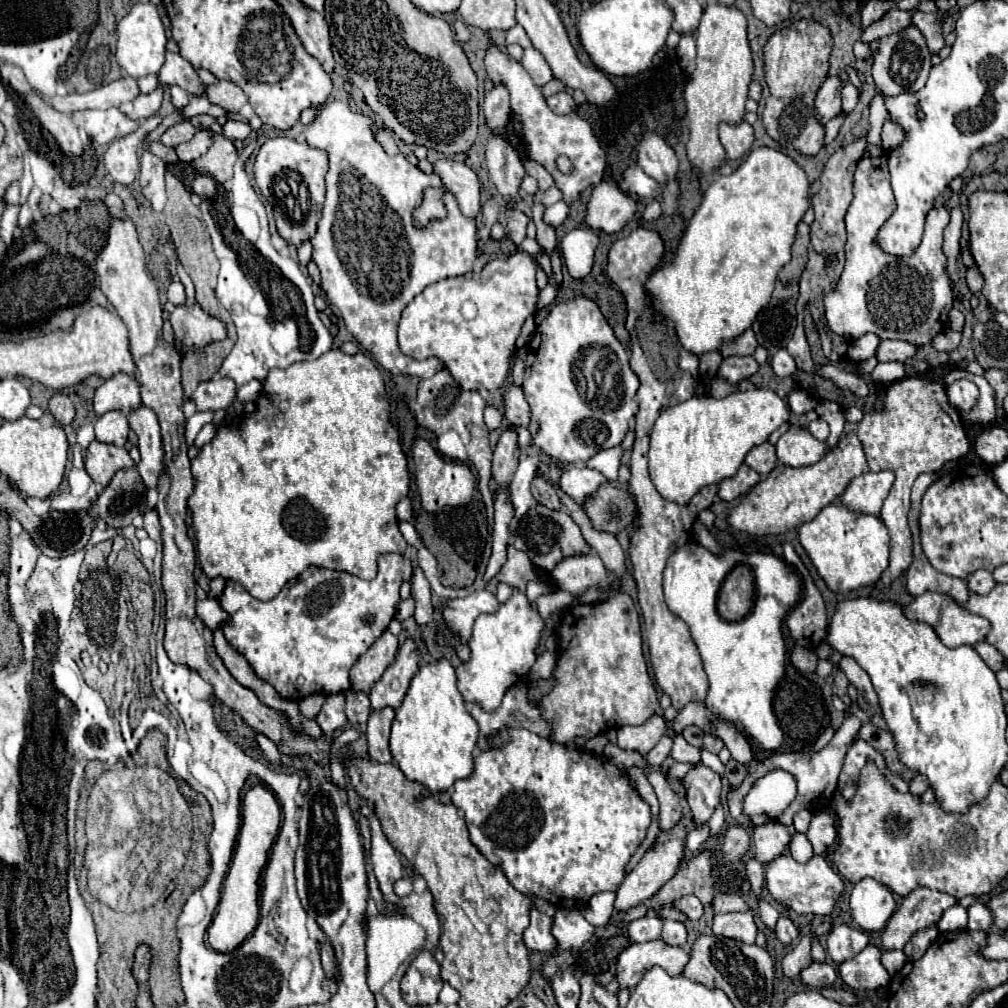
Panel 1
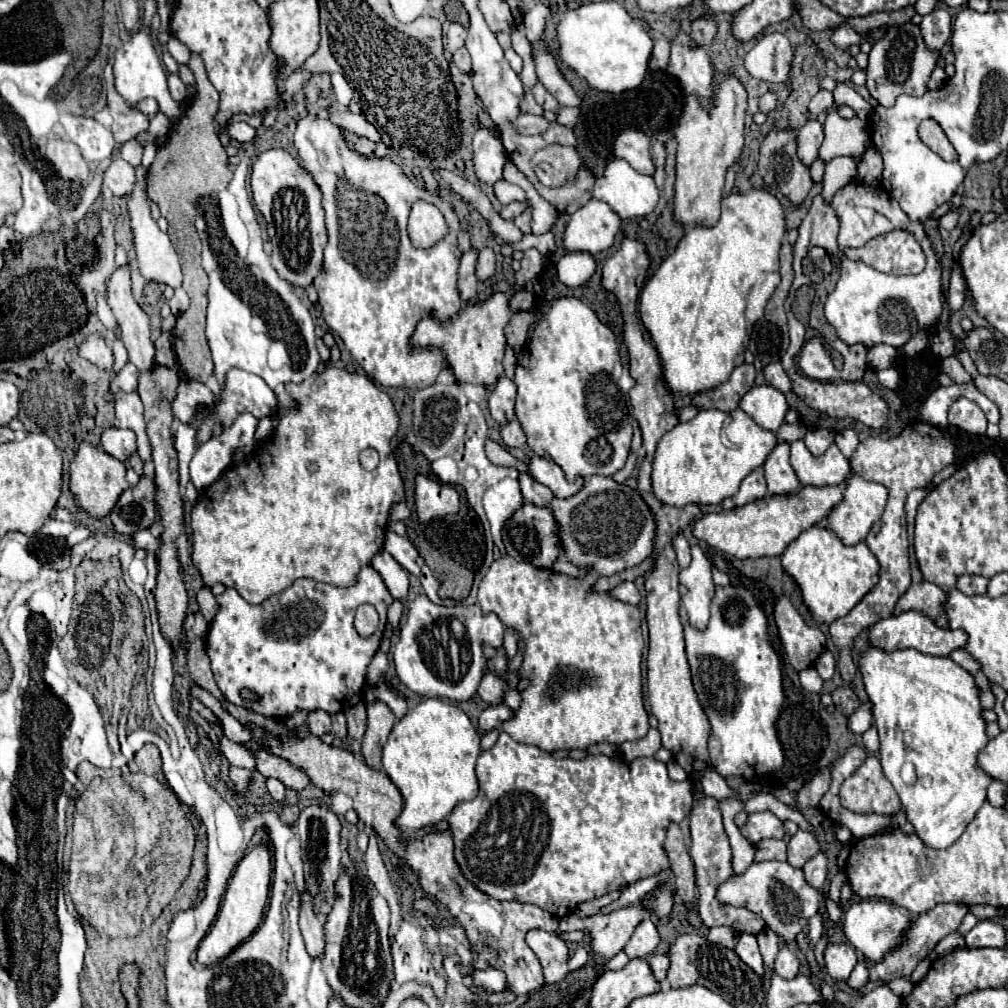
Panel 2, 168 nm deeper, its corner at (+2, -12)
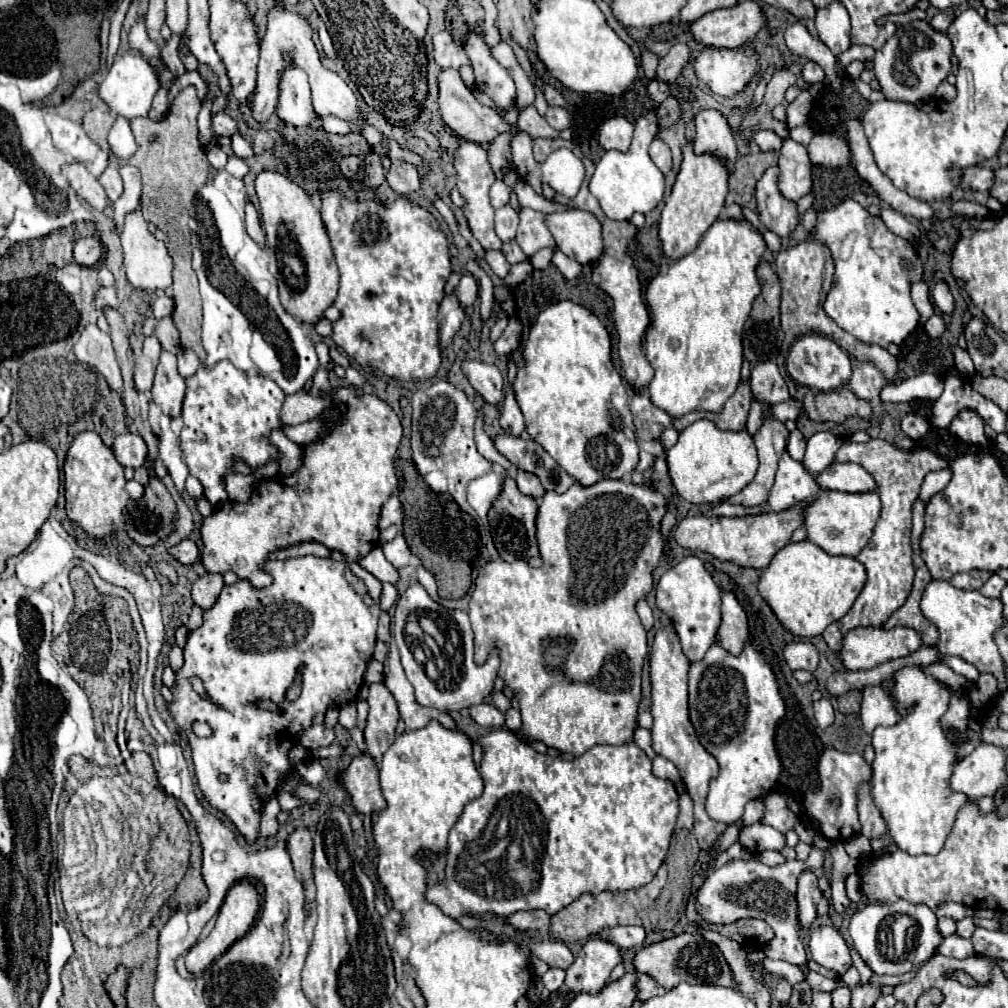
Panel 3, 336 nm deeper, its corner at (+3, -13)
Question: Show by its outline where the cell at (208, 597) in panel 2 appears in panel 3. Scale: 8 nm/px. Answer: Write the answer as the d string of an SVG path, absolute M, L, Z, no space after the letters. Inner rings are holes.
M204 574L200 576L192 586L192 600L202 610L210 610L224 586L224 580L220 574Z

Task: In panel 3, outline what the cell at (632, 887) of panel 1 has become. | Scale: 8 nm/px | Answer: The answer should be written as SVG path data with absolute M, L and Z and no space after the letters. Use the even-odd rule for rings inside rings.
M590 938L578 952L574 964L566 970L566 992L596 994L610 978L610 972L620 964L620 948L612 940Z

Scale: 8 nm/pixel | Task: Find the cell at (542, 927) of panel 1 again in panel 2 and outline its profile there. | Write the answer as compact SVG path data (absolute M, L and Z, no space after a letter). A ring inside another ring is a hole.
M539 929L529 931L527 945L537 955L537 959L543 963L543 967L547 967L551 961L565 963L569 959L569 951L567 951L565 941L559 939L555 933L547 933L547 931L539 931Z

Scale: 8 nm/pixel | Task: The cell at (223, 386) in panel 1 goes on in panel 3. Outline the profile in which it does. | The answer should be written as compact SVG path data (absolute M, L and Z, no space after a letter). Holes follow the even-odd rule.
M162 352L152 386L152 402L156 402L160 410L170 418L180 418L184 394L186 382L176 370L176 354Z

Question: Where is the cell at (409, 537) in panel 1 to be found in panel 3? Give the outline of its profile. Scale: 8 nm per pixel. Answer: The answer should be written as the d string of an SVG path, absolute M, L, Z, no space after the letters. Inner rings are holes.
M398 534L398 536L396 536L394 540L390 540L390 542L384 542L380 548L382 548L386 560L388 560L392 566L404 568L404 566L410 564L412 552L410 552L410 548L408 548L408 544L406 544L406 540L404 540L402 534Z

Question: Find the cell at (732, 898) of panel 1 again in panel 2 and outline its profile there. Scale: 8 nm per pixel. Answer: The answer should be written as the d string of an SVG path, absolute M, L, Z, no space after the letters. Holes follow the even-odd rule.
M749 933L739 935L739 943L735 947L735 953L740 959L743 959L751 969L758 974L762 982L764 982L764 965L763 959L759 950L757 938ZM751 939L751 941L749 941Z

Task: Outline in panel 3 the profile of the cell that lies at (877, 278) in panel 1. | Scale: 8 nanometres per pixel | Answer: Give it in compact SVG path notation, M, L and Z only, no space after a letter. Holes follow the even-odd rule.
M848 198L842 204L834 206L832 210L818 212L818 224L812 232L814 238L820 238L832 252L836 272L834 272L834 282L832 288L826 296L824 310L826 314L846 332L856 336L858 340L866 344L878 344L886 348L888 344L902 344L902 340L914 332L918 326L918 310L910 298L910 288L914 282L922 280L922 260L918 258L912 242L908 242L902 236L896 236L890 232L890 228L884 224L880 216L872 216L860 202ZM900 260L910 260L914 264L912 272L906 272L900 264Z

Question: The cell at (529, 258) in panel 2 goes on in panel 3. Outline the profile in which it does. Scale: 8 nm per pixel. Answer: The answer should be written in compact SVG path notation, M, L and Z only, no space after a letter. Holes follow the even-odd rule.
M542 248L542 250L538 250L534 256L530 256L530 260L532 260L532 264L534 264L536 270L544 270L544 268L548 268L548 264L550 264L550 260L552 260L552 250Z

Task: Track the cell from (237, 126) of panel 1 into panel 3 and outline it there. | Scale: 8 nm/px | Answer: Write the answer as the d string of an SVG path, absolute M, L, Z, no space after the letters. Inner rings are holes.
M224 112L212 116L212 128L218 130L218 136L234 136L234 134L238 134L236 120L232 116L224 114Z

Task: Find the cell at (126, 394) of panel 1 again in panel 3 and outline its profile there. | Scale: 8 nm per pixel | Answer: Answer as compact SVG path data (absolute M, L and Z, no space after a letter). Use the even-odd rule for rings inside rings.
M148 336L144 340L144 352L134 364L134 388L138 392L144 392L144 394L150 392L160 354L162 354L162 346L160 346L158 338L156 336Z

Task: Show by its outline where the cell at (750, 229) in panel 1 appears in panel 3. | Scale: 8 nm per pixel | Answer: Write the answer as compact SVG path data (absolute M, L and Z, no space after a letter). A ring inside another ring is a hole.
M716 220L704 234L698 248L674 264L666 274L658 274L646 288L646 306L650 312L650 326L646 330L646 358L654 368L654 380L648 386L652 402L678 418L692 410L720 412L724 402L734 394L742 370L742 328L752 312L752 302L762 292L764 280L756 274L760 258L766 250L764 236L758 228L742 220Z

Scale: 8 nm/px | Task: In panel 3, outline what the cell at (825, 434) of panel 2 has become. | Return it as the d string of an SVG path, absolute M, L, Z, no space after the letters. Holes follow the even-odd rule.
M816 432L806 446L806 456L804 456L804 468L810 474L818 474L824 468L828 468L834 462L836 450L842 446L842 440L834 436L832 432Z

